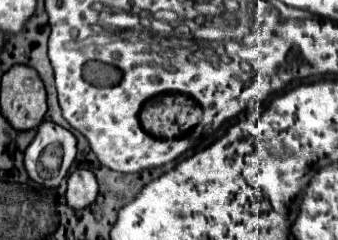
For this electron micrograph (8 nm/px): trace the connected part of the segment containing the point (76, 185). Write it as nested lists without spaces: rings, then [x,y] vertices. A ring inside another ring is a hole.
[[[74,170],[68,176],[66,204],[72,210],[82,210],[90,206],[98,196],[98,182],[90,170]]]

